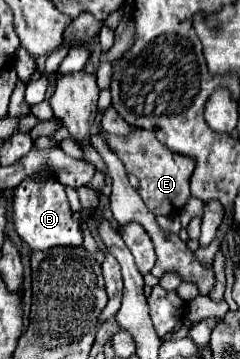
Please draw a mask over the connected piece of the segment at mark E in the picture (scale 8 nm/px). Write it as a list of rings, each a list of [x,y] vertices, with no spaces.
[[[134,129],[126,137],[110,135],[106,131],[100,131],[98,135],[104,137],[108,147],[124,163],[126,173],[138,177],[138,181],[140,181],[138,195],[142,197],[142,201],[154,215],[176,215],[186,205],[186,201],[190,197],[190,177],[196,167],[196,161],[192,157],[188,159],[186,155],[170,151],[146,129]]]

